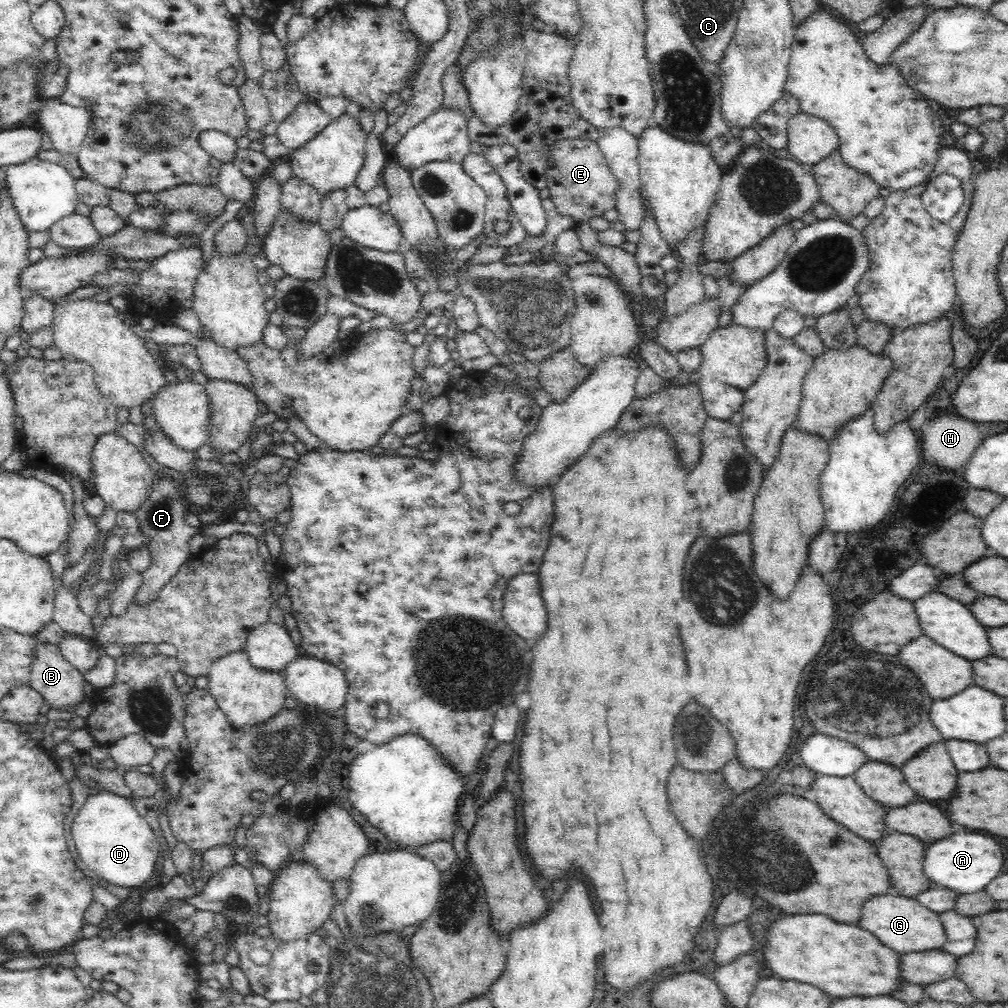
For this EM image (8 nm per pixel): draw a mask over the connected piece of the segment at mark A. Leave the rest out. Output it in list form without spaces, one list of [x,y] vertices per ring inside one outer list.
[[[964,832],[940,840],[928,848],[924,860],[924,874],[933,881],[934,886],[966,895],[985,890],[990,882],[1006,872],[1004,864],[1006,864],[1004,850],[992,836]]]

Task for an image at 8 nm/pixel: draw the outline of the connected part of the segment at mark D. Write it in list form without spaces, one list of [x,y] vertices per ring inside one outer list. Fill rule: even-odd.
[[[100,791],[90,795],[72,824],[72,835],[82,862],[110,885],[134,889],[144,887],[154,877],[162,847],[148,822],[139,816],[129,799]]]

